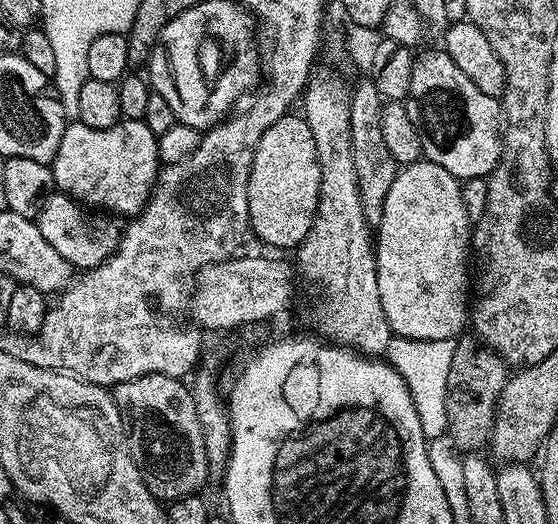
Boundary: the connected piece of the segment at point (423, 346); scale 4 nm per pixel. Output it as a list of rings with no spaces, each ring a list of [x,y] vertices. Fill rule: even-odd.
[[[391,335],[388,350],[384,354],[388,363],[404,378],[412,394],[412,402],[420,416],[420,430],[424,430],[427,441],[447,435],[448,414],[446,413],[446,387],[448,370],[452,367],[454,340],[413,340]]]

